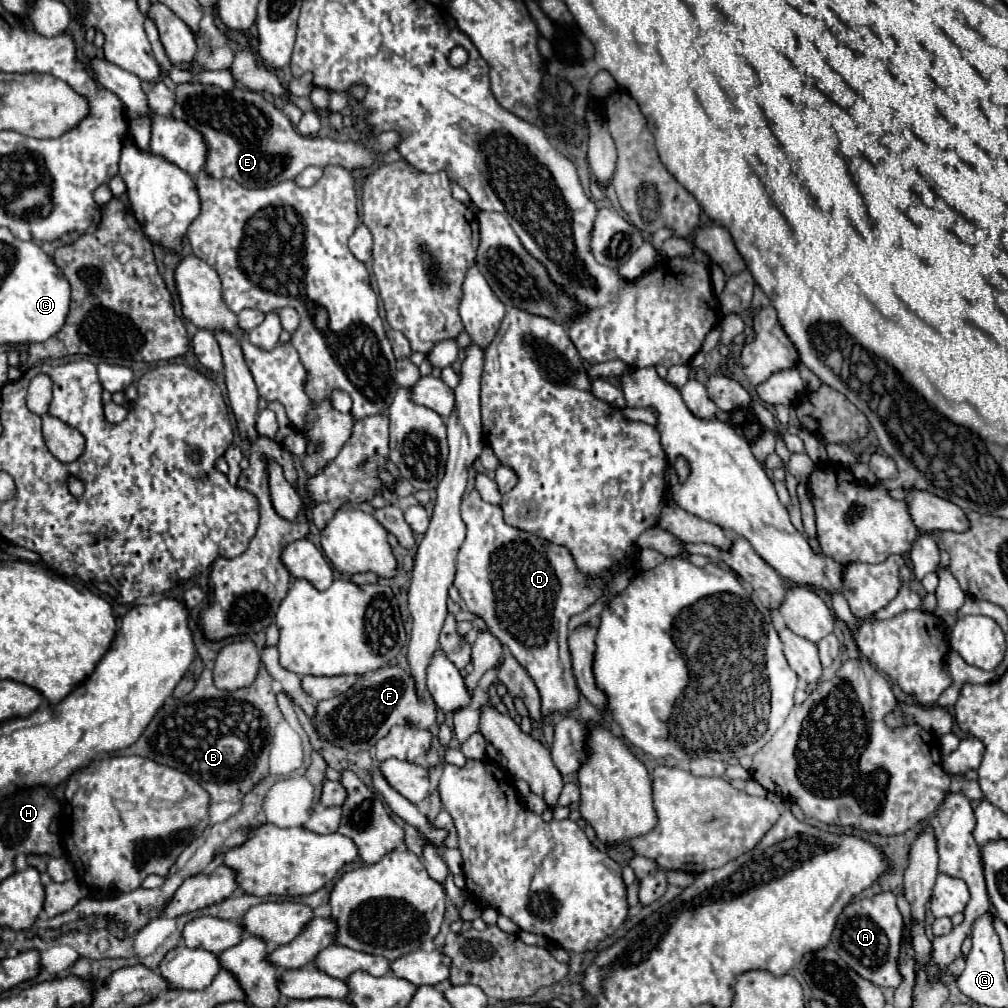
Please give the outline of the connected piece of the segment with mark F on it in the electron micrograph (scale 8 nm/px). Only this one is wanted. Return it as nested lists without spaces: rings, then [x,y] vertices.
[[[383,666],[365,678],[359,678],[347,692],[321,700],[315,706],[313,728],[321,740],[347,752],[371,752],[375,744],[389,734],[393,726],[429,728],[435,722],[433,700],[419,700],[413,678],[399,666]]]

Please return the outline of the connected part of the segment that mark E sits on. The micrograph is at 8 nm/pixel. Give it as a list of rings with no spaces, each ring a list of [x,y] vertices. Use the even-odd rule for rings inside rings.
[[[177,84],[173,94],[175,106],[169,116],[187,122],[203,136],[207,144],[205,172],[211,178],[231,178],[245,188],[267,188],[285,180],[293,180],[307,166],[323,168],[335,164],[347,170],[369,168],[377,164],[377,152],[395,148],[399,140],[395,132],[375,134],[373,138],[361,138],[357,142],[301,136],[293,130],[291,120],[279,108],[275,108],[273,102],[269,102],[259,92],[251,92],[239,86],[223,94],[223,88],[213,84]]]

